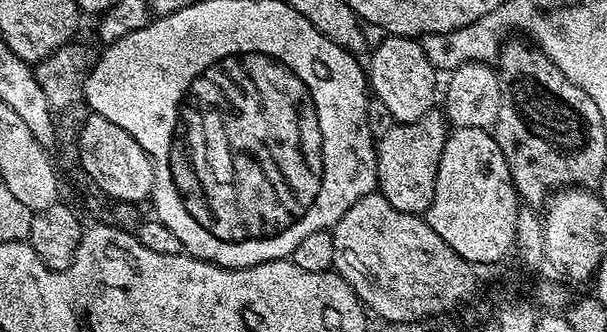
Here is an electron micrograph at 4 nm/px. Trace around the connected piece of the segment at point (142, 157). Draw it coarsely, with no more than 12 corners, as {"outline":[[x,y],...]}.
{"outline":[[90,114],[81,168],[100,194],[144,204],[153,160],[115,121]]}

